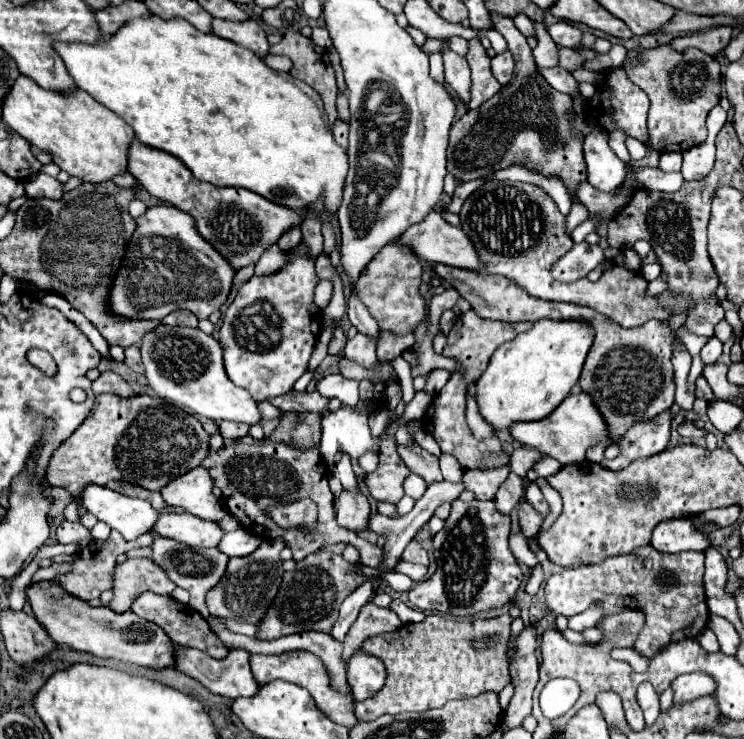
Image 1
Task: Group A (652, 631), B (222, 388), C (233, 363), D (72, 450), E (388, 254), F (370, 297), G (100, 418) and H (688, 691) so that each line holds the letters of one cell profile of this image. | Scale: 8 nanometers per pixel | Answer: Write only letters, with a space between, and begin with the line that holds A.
A
B
C
D G
E F
H

